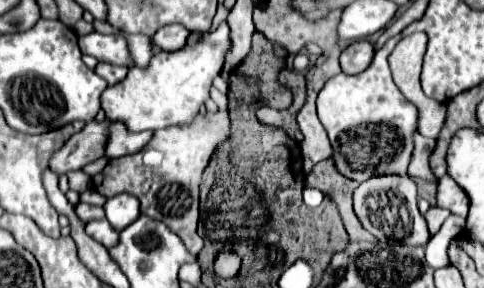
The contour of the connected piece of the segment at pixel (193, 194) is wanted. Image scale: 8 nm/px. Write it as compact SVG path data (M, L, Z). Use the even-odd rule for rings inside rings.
M199 112L191 126L169 126L167 130L155 130L151 142L144 150L109 160L107 166L93 176L93 188L105 198L117 194L131 194L141 202L141 214L163 222L169 230L175 230L187 250L197 256L203 248L203 238L197 234L199 222L199 184L203 168L207 166L217 144L229 136L227 112Z

